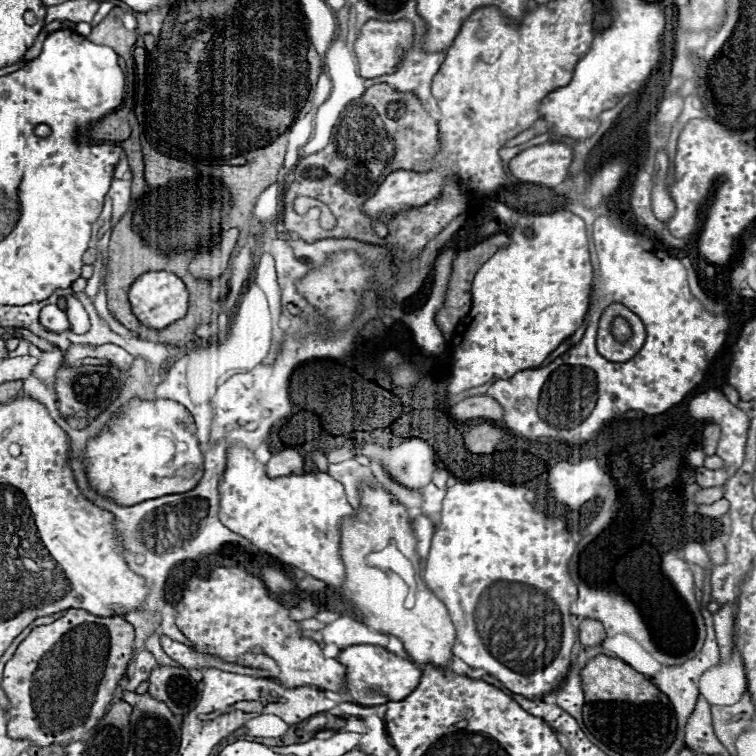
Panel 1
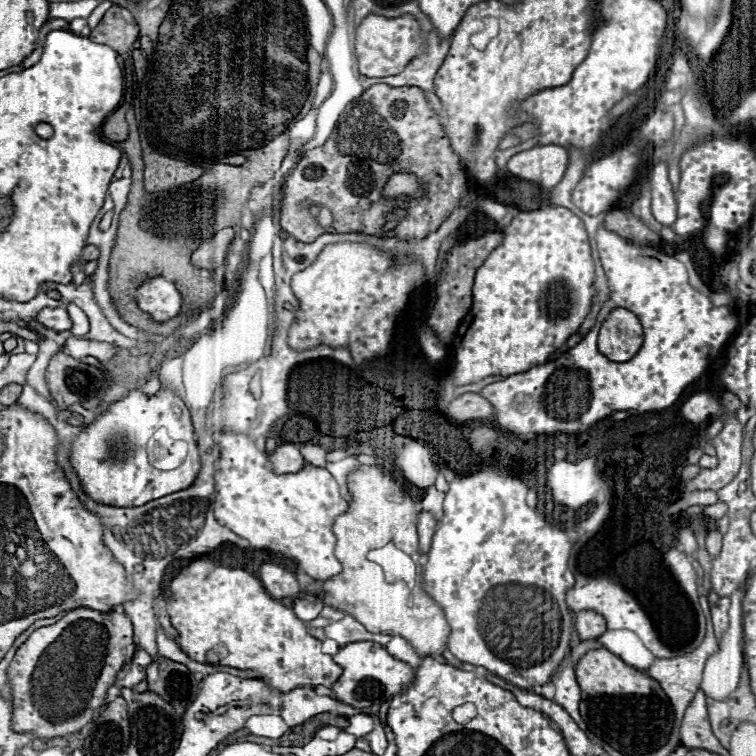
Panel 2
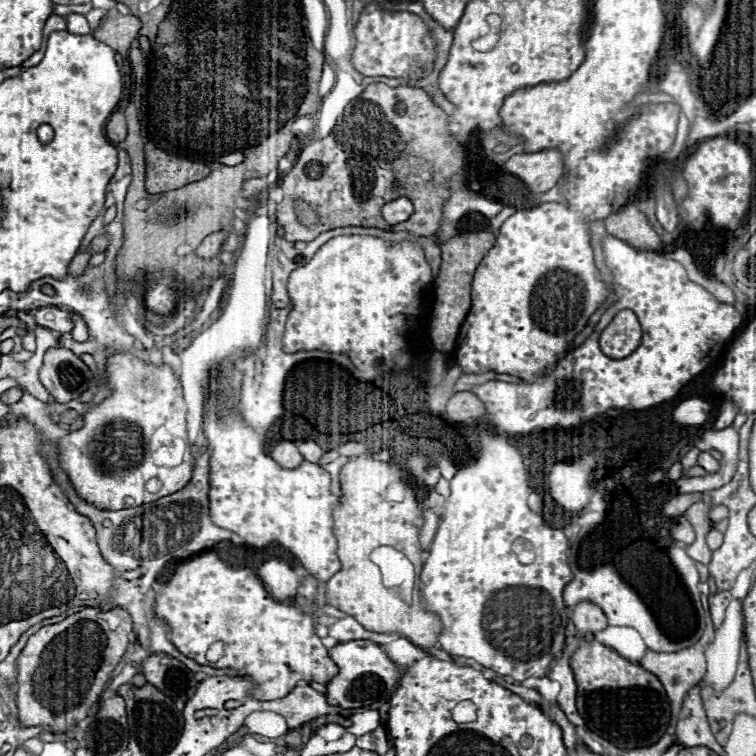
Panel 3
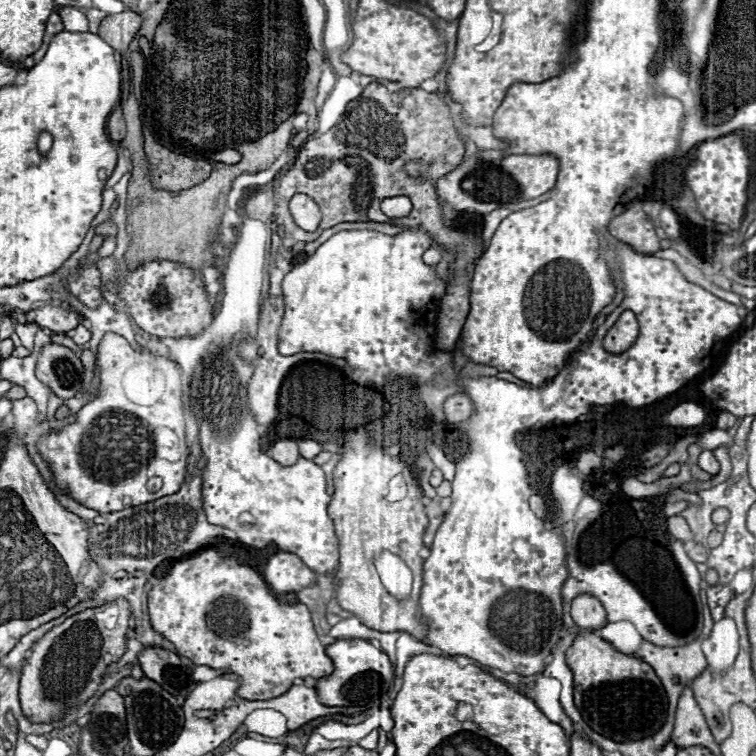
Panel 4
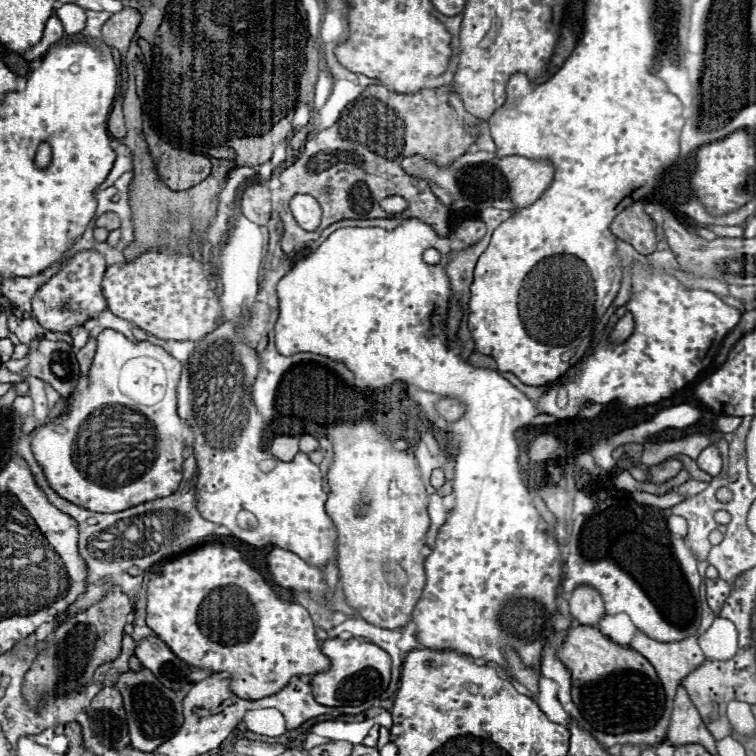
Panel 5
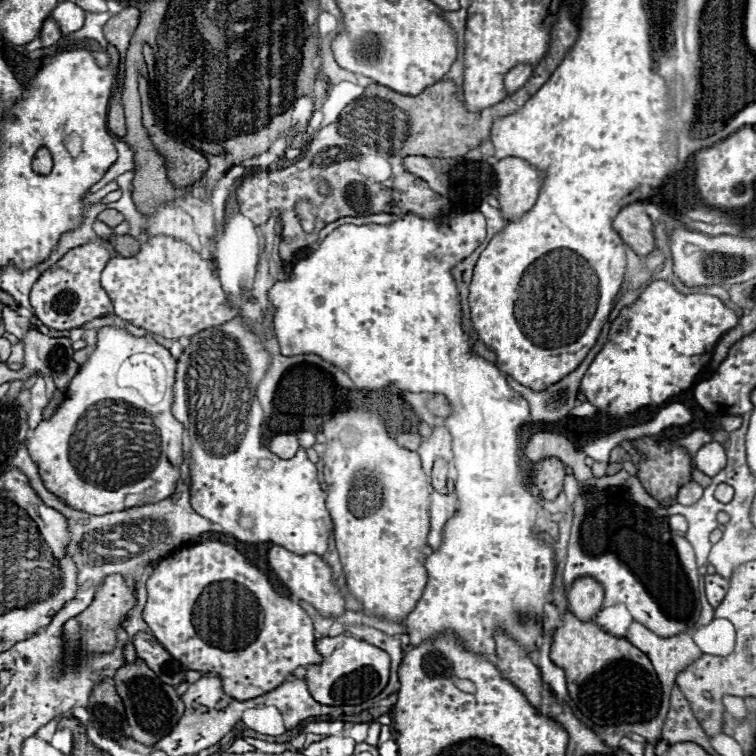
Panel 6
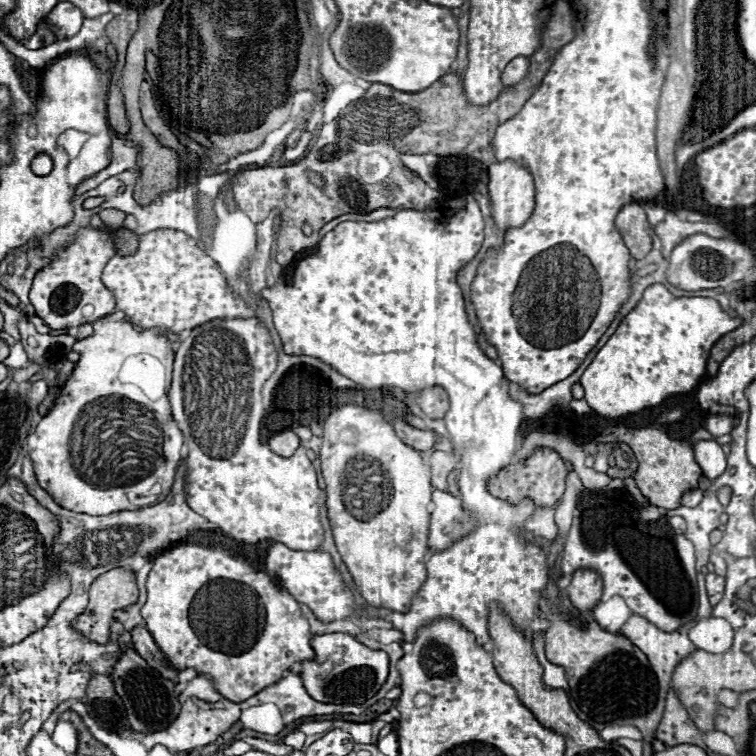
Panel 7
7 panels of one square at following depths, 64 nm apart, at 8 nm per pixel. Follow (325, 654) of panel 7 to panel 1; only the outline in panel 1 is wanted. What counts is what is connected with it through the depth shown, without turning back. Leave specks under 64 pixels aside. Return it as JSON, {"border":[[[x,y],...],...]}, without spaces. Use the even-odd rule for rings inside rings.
{"border":[[[366,644],[348,646],[338,654],[336,660],[346,666],[346,692],[360,706],[380,706],[386,702],[400,702],[418,686],[422,678],[422,672],[408,658],[400,658],[382,646],[366,646]]]}

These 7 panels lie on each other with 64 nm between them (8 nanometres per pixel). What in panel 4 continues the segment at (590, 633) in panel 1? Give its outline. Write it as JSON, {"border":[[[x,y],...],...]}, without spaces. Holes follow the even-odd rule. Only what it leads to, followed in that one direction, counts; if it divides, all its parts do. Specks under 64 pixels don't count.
{"border":[[[582,594],[572,600],[572,620],[582,630],[600,630],[606,624],[606,612],[596,598]]]}

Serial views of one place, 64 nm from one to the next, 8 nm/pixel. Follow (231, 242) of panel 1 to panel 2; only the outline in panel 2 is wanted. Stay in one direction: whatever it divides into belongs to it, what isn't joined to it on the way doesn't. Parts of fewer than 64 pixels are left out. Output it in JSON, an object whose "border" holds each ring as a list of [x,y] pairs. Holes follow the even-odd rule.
{"border":[[[224,228],[220,232],[216,232],[212,238],[204,240],[200,244],[200,248],[192,254],[192,264],[196,268],[204,268],[204,270],[216,270],[216,268],[224,266],[232,240],[234,240],[234,228]]]}

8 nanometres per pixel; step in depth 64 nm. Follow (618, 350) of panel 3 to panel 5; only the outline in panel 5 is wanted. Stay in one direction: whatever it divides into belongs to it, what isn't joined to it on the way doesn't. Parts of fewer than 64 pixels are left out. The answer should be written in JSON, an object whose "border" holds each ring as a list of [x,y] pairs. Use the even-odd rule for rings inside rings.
{"border":[[[626,312],[626,314],[618,320],[618,324],[614,326],[614,330],[610,332],[608,342],[610,342],[610,344],[622,344],[622,342],[626,342],[632,334],[634,334],[634,318],[632,318],[630,312]]]}

